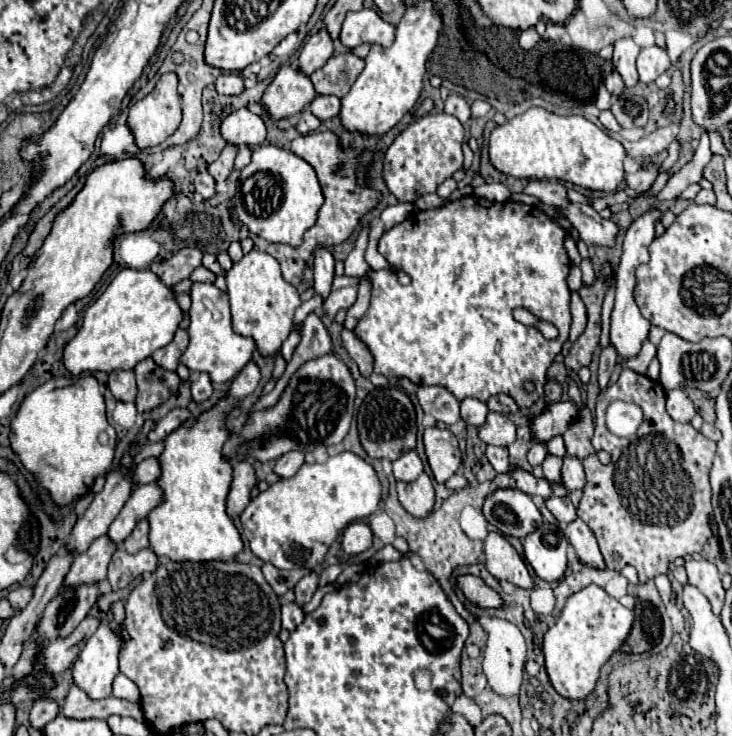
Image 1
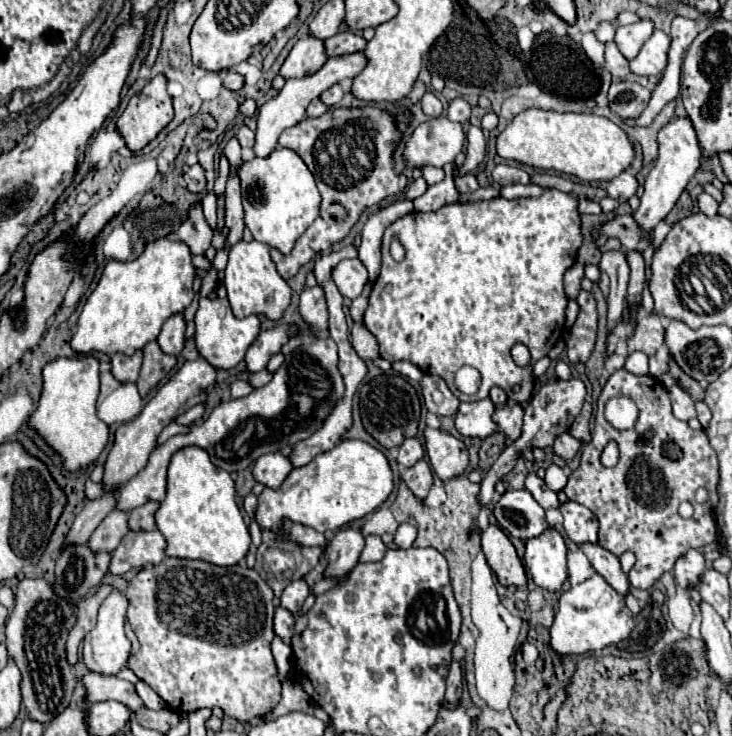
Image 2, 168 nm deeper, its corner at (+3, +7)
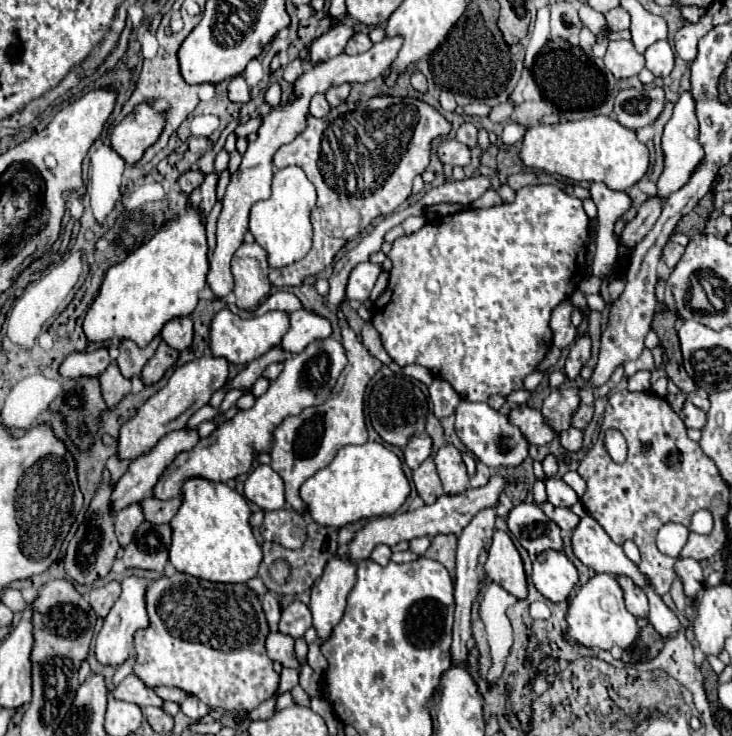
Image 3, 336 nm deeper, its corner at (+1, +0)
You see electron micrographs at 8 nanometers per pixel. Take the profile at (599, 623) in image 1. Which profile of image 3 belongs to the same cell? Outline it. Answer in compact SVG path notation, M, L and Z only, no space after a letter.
M607 573L593 575L585 585L581 585L577 595L569 603L567 625L569 627L563 637L589 649L611 649L615 645L627 649L639 635L637 619L625 609L621 587Z

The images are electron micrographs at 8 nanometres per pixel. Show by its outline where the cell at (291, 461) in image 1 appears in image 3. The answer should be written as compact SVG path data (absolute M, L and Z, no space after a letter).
M259 465L245 481L245 497L265 511L285 507L285 485L271 465Z

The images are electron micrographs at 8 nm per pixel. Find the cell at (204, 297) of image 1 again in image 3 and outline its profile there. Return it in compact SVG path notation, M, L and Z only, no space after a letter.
M225 307L211 321L209 347L213 357L225 357L233 365L247 365L249 361L261 357L271 347L275 347L279 339L285 335L287 327L289 327L289 315L283 311L269 311L261 317L239 317Z

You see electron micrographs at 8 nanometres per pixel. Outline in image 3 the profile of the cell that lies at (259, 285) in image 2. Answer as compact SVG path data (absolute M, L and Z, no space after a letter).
M241 243L233 255L231 271L235 279L233 293L237 297L239 309L255 309L261 299L271 295L271 281L267 277L267 251L257 243Z

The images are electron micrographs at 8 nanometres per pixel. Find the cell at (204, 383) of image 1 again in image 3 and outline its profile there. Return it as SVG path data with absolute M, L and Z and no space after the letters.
M201 357L201 359L185 363L183 367L177 367L173 371L171 379L167 381L167 385L163 389L159 389L151 399L147 399L131 421L121 425L119 445L117 445L119 459L133 461L133 459L149 453L165 435L183 429L187 419L197 409L201 409L203 405L209 403L211 393L225 385L227 375L229 375L229 363L219 357Z

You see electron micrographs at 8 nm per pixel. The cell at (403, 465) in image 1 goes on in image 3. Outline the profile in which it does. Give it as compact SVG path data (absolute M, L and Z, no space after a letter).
M423 433L419 437L411 437L407 447L403 449L405 463L409 469L417 469L431 455L431 439Z

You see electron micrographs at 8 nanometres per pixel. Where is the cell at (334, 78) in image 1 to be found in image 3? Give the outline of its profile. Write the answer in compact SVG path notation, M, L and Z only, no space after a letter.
M355 33L349 41L347 41L347 47L345 47L345 53L347 55L357 55L357 53L365 53L367 49L371 49L371 39L365 35L365 33Z

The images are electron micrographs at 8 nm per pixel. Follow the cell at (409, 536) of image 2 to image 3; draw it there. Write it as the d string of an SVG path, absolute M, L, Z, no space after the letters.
M415 537L415 539L409 541L409 551L417 553L417 555L423 555L429 545L431 545L431 539L429 537Z

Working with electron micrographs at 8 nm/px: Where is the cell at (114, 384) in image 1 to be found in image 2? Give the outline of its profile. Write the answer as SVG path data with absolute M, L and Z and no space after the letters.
M143 350L135 354L111 354L111 372L119 382L135 382L139 376L139 368L143 362Z

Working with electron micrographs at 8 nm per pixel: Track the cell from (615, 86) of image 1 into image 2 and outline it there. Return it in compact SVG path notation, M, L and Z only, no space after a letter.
M615 42L605 44L605 68L617 80L623 80L629 74L629 60L625 60L625 56L621 56Z

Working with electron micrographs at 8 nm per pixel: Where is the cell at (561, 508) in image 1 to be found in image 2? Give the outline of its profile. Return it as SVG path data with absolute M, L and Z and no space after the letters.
M565 502L561 504L561 514L565 518L565 532L569 536L571 542L575 542L577 546L581 544L587 544L587 542L597 542L597 530L599 530L599 524L597 524L597 518L595 514L577 504L577 502Z

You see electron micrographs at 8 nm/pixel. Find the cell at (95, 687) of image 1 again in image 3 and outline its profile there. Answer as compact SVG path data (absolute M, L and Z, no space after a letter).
M127 577L121 583L121 587L123 587L121 597L111 607L111 611L105 617L103 627L101 627L101 631L97 633L97 639L95 639L95 657L101 665L117 667L133 653L133 635L135 635L135 631L141 629L141 627L147 627L147 623L149 623L149 617L147 617L147 611L145 611L145 599L143 599L147 583L149 581L139 579L139 577Z

